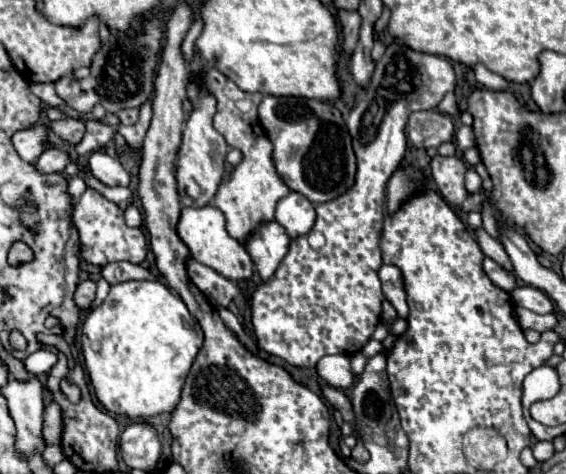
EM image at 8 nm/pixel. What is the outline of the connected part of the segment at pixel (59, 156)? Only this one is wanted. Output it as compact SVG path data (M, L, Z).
M51 146L35 160L33 166L41 174L53 174L53 172L63 172L67 162L69 162L69 156L63 150L57 150Z

